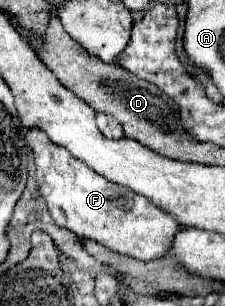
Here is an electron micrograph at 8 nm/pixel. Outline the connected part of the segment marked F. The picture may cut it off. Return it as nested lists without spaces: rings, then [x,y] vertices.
[[[26,129],[26,145],[36,161],[36,183],[48,211],[58,227],[70,229],[78,237],[88,237],[100,245],[142,261],[164,257],[176,229],[182,229],[170,215],[156,209],[148,199],[110,183],[82,161],[76,161],[64,147],[54,145],[42,129]]]

